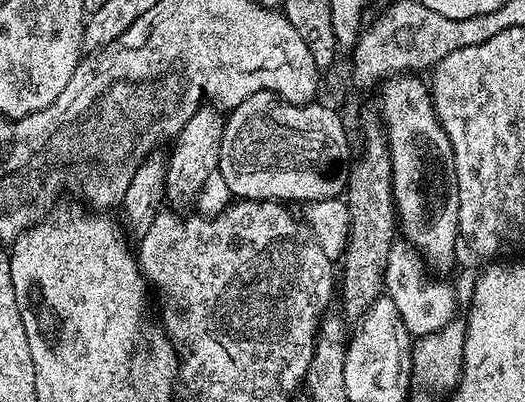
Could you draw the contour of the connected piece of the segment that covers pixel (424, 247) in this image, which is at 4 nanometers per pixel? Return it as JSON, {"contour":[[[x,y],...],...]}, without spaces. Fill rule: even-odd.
{"contour":[[[400,74],[391,75],[382,81],[383,89],[379,92],[379,108],[377,107],[378,115],[383,121],[383,127],[387,134],[387,153],[391,156],[391,190],[395,195],[395,211],[397,213],[397,224],[405,235],[406,243],[416,249],[424,261],[432,269],[447,268],[455,260],[455,243],[460,243],[459,235],[459,195],[457,194],[457,182],[455,180],[455,155],[453,154],[453,146],[449,142],[449,134],[445,134],[445,130],[441,126],[441,122],[435,113],[435,106],[431,102],[431,94],[426,83],[423,84],[418,80],[420,78],[415,74]]]}

